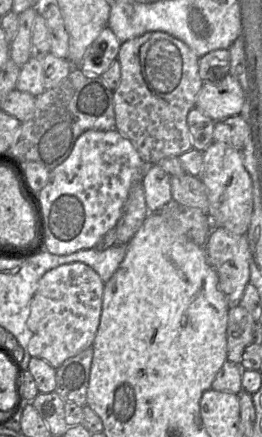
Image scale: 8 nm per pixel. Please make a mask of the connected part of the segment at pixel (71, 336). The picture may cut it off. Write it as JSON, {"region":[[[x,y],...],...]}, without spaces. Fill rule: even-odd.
{"region":[[[82,262],[62,264],[47,271],[30,302],[27,327],[31,332],[31,357],[42,358],[57,369],[68,358],[91,347],[100,322],[104,285],[97,272]]]}

